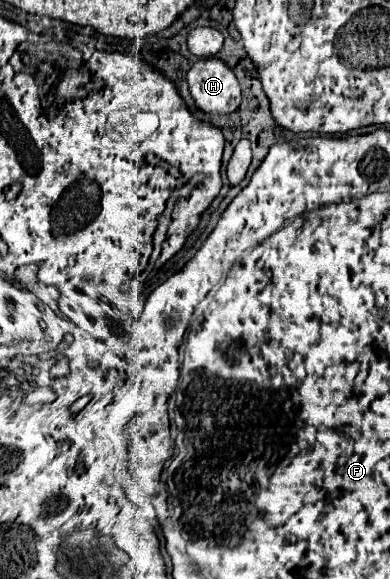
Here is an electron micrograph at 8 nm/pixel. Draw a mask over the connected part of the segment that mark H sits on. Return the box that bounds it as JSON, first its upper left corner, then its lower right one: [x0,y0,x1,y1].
[187,58,241,116]

